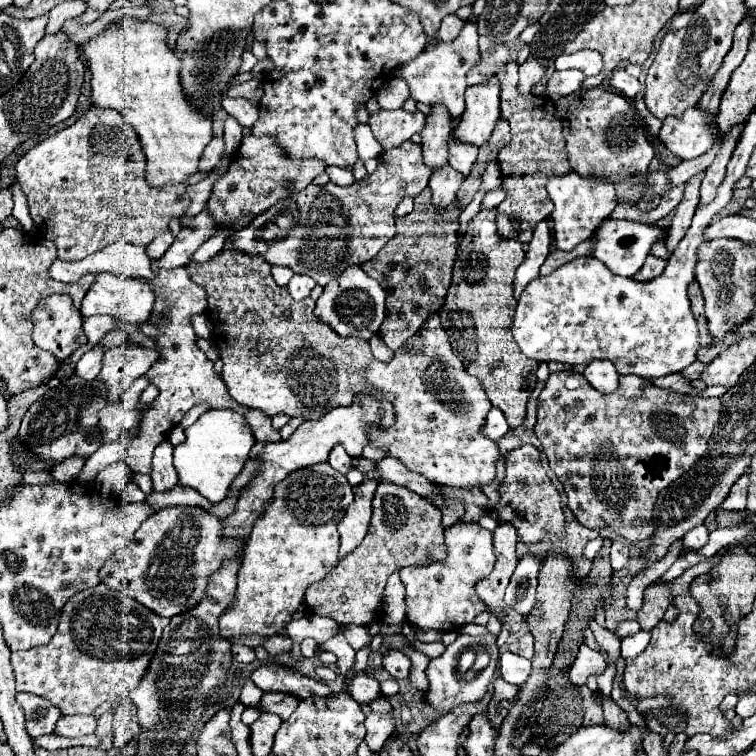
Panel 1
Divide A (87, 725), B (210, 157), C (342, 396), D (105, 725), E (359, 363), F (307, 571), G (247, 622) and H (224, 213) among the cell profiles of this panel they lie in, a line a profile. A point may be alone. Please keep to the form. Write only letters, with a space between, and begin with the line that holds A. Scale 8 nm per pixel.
A
B
C E
D
F G
H

